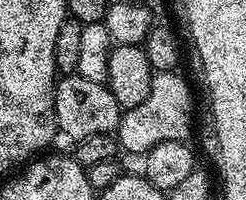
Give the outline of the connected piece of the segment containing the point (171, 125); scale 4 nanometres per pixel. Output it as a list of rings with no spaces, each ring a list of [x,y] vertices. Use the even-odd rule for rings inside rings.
[[[158,72],[151,82],[151,94],[147,94],[139,106],[124,109],[116,130],[118,145],[129,152],[144,154],[159,142],[188,141],[193,132],[193,92],[187,81],[177,72]]]

